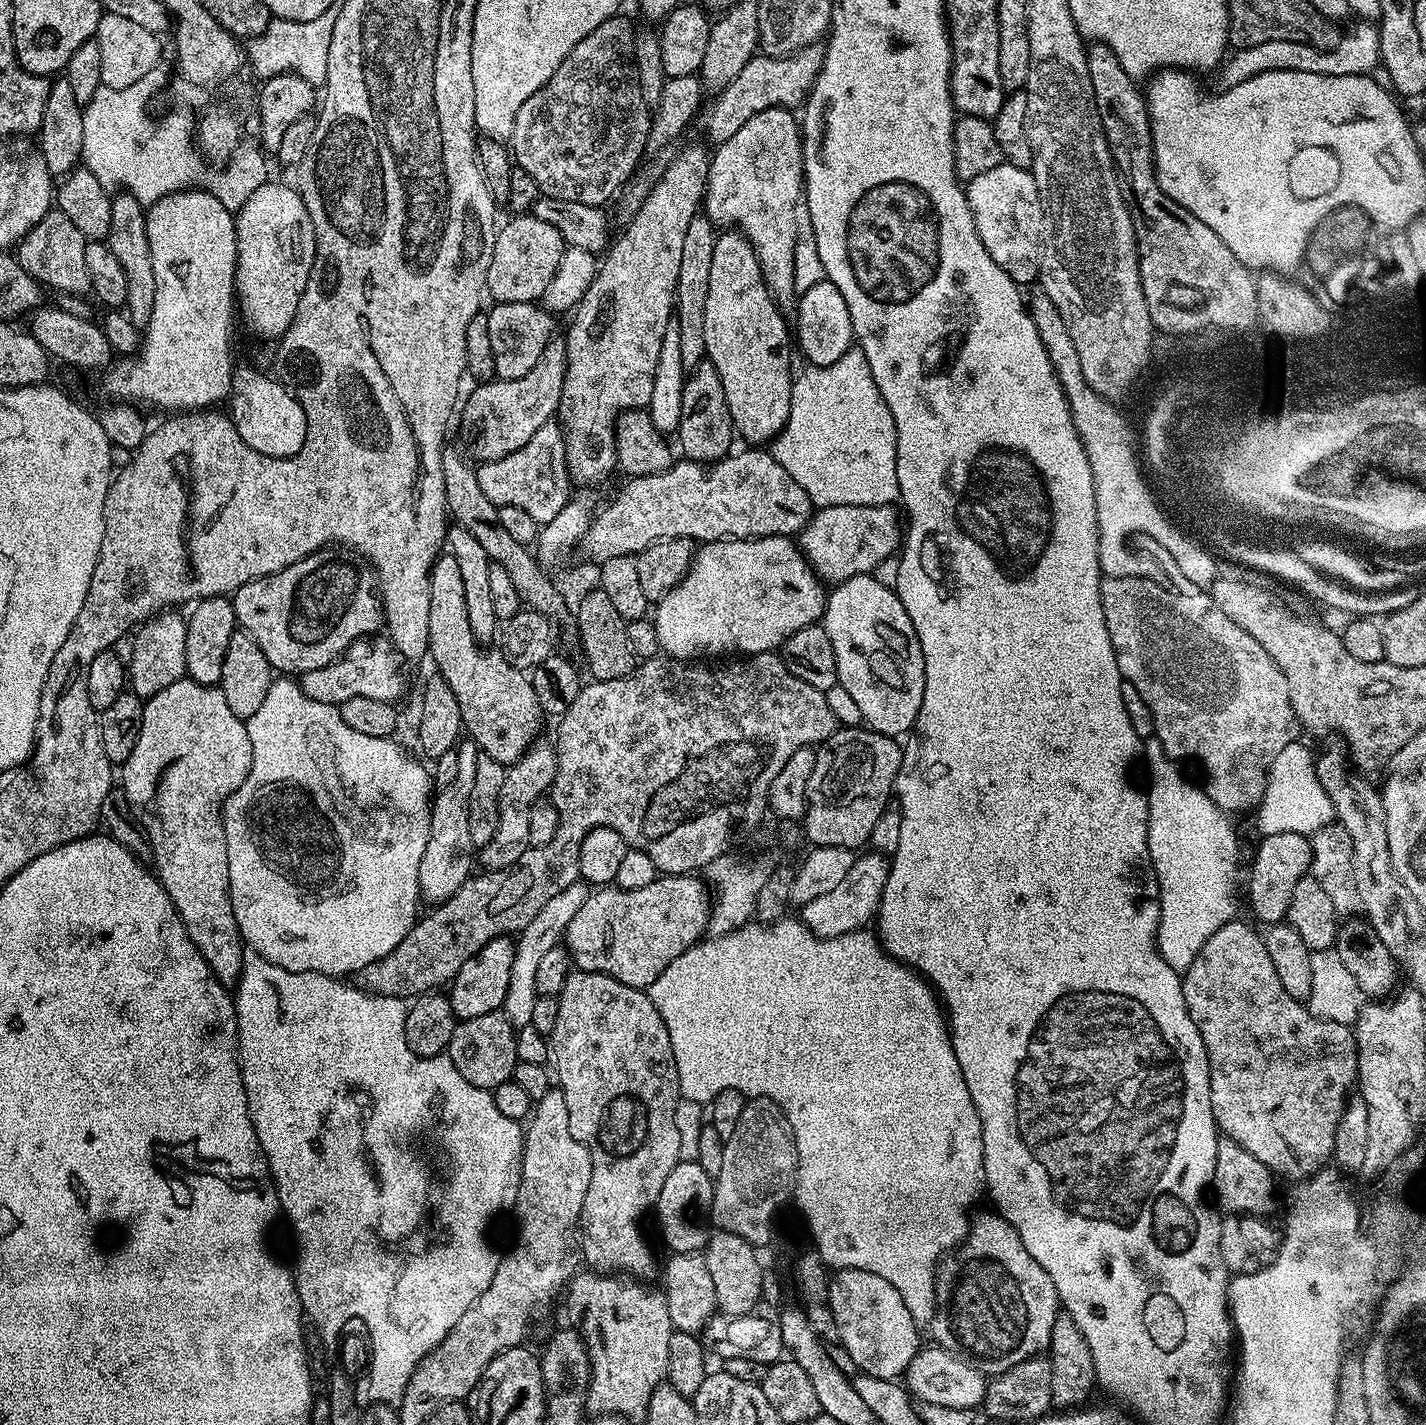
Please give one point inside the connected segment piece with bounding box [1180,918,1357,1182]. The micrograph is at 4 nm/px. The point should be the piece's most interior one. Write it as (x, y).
(1280, 1076)

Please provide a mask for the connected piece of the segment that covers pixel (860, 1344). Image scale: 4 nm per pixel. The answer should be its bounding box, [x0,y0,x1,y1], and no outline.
[828,1269,922,1380]

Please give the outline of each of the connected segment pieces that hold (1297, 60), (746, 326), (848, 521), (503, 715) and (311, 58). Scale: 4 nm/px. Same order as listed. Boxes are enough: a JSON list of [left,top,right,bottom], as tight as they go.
[[1219,22,1380,88],[704,230,794,446],[798,504,902,582],[427,554,542,765],[246,10,336,89]]

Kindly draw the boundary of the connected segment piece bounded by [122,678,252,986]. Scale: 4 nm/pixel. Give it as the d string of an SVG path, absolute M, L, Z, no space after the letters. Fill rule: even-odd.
M185 678L144 700L142 730L138 730L138 742L134 742L134 750L130 750L130 758L126 758L122 766L122 791L136 823L142 826L152 845L151 859L156 860L154 871L166 894L170 894L190 934L190 942L198 946L214 978L225 986L235 985L240 979L246 945L240 938L228 893L230 862L226 854L224 803L242 782L246 782L251 765L252 743L248 725L230 711L226 694L222 694L219 686L199 684Z

